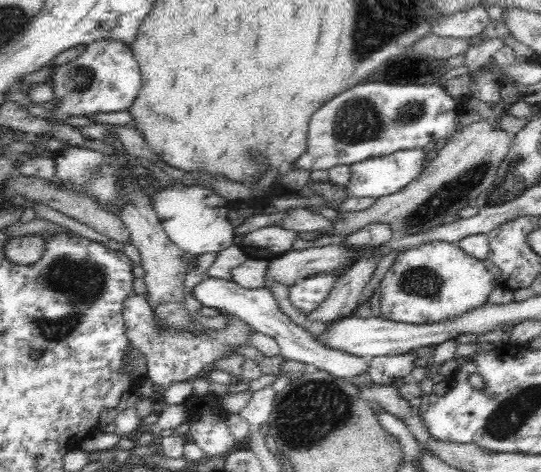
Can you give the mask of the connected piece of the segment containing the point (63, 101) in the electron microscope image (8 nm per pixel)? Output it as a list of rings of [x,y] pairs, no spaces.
[[[99,40],[86,45],[73,61],[53,66],[49,75],[53,88],[54,108],[49,117],[43,118],[51,126],[65,124],[69,117],[83,117],[100,113],[129,111],[141,91],[141,74],[132,49],[119,40]]]

